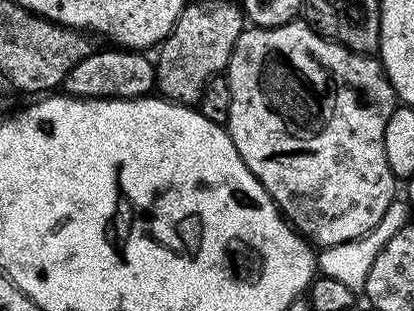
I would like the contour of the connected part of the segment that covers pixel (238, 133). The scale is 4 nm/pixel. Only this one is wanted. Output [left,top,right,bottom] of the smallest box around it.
[226,20,398,248]

